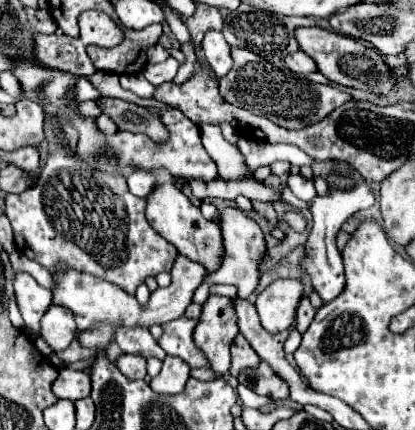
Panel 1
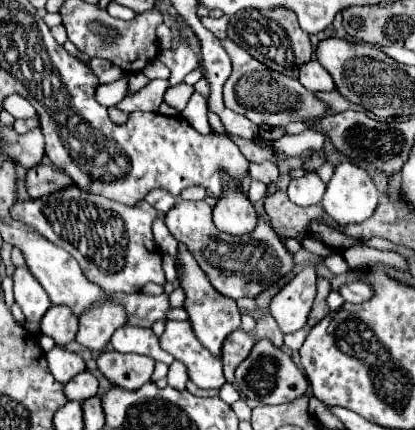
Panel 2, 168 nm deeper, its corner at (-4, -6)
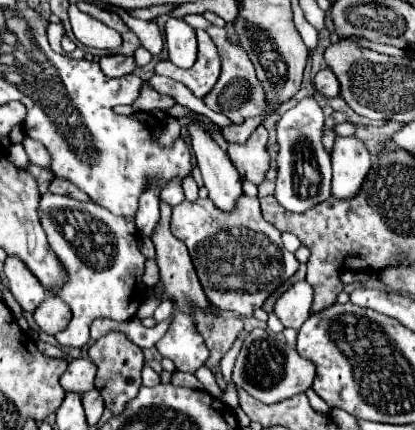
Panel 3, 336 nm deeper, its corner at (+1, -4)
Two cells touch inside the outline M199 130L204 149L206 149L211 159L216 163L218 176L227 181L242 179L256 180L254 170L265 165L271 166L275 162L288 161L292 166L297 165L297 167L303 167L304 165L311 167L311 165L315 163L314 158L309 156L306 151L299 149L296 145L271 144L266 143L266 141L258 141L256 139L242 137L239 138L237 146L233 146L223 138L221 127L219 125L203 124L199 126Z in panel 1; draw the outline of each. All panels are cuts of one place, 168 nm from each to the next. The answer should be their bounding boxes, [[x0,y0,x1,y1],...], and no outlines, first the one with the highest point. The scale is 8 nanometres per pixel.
[[199,124,256,181],[237,138,314,170]]

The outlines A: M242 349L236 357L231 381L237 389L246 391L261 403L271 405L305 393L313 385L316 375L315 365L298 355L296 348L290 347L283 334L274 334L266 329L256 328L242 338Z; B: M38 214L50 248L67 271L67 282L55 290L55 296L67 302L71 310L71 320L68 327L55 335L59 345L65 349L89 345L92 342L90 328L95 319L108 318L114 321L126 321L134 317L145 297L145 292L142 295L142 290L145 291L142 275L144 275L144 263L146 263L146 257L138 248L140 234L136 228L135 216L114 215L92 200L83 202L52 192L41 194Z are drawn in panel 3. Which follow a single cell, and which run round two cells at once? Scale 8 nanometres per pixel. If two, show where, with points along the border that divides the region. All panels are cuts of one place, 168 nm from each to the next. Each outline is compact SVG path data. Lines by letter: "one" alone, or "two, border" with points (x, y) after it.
A: one
B: one

